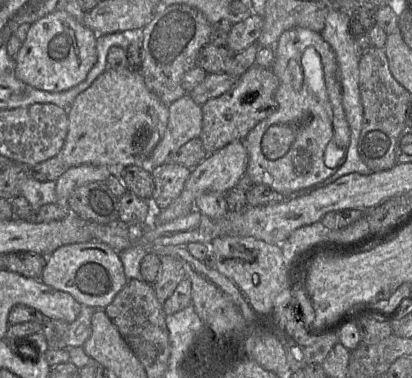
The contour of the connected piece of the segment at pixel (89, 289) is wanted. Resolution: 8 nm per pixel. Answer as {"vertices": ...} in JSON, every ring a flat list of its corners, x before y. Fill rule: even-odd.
{"vertices":[[101,242,63,245,46,258,40,280,59,291,69,293,82,306,104,310,127,283,119,253]]}

